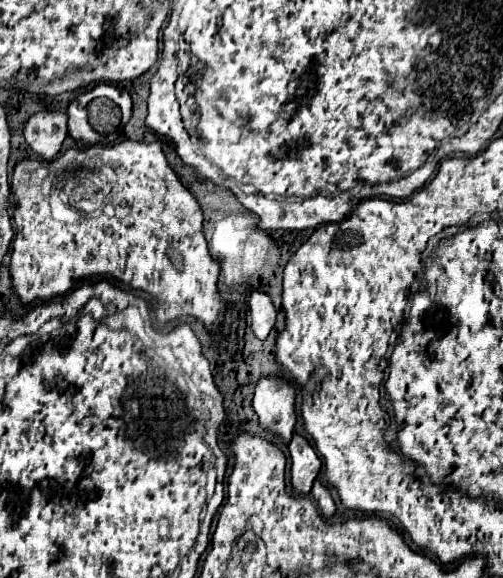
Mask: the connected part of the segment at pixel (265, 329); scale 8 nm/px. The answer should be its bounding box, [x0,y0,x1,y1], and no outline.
[251,292,277,340]

